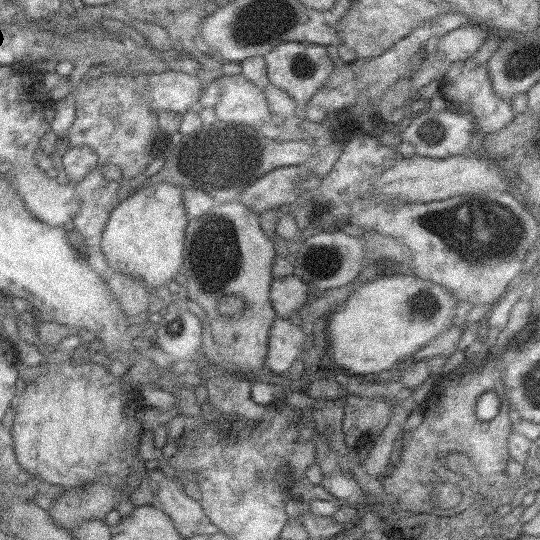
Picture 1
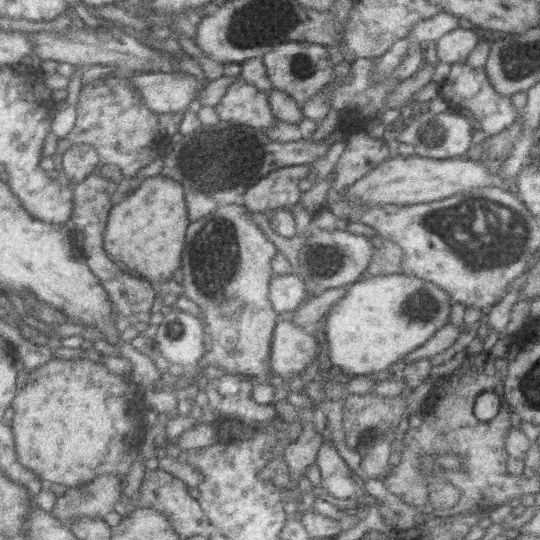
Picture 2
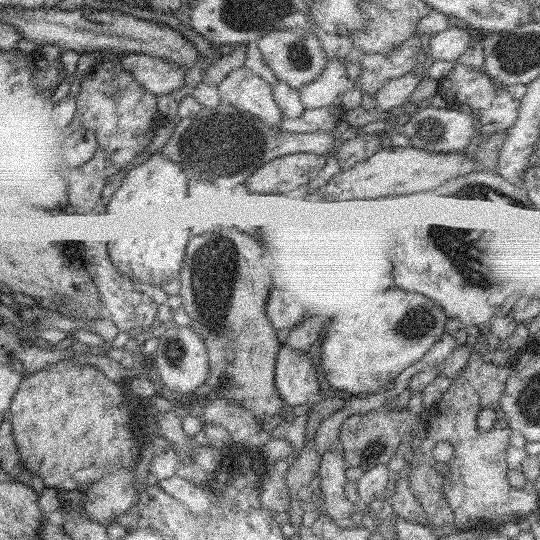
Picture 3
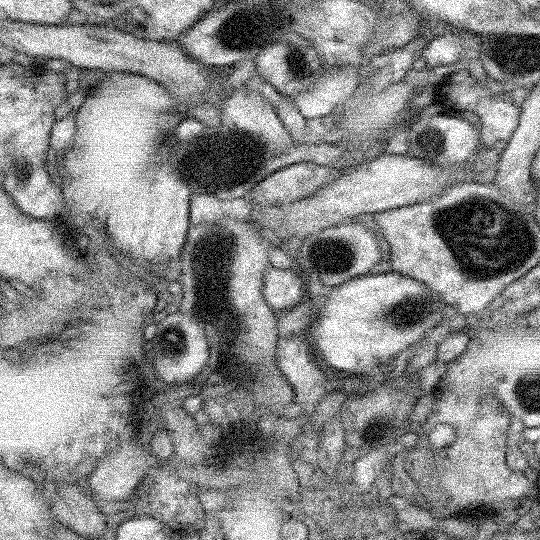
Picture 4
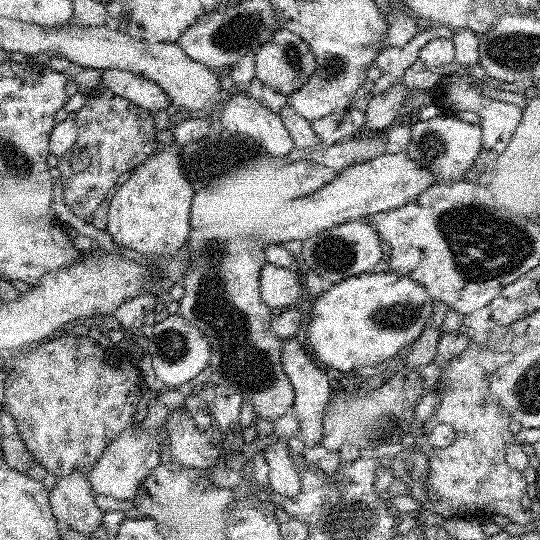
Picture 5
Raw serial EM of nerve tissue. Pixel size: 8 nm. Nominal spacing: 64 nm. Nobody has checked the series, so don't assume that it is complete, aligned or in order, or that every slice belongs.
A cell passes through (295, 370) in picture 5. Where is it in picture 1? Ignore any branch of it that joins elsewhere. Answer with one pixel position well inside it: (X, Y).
(286, 340)

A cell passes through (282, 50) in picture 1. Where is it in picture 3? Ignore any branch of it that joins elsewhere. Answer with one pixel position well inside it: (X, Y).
(295, 57)

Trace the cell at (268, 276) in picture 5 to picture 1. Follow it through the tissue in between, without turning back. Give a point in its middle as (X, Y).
(289, 295)

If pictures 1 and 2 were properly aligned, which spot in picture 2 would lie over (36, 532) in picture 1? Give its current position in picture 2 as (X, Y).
(36, 532)

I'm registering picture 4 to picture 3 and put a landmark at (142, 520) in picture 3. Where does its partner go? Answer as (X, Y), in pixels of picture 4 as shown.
(141, 503)

